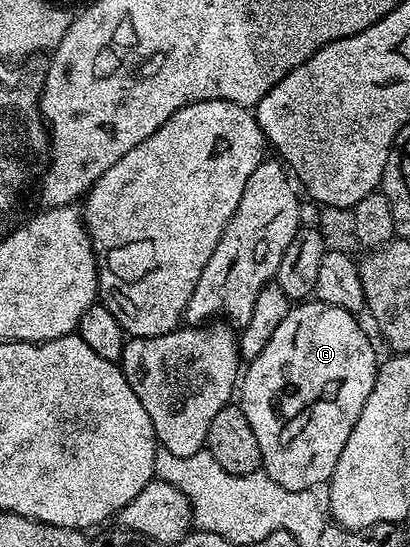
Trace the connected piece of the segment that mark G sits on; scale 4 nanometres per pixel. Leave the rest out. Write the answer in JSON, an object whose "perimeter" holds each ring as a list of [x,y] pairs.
{"perimeter":[[[316,299],[294,304],[289,310],[287,319],[283,319],[283,323],[279,323],[279,327],[275,327],[275,335],[271,335],[267,347],[263,347],[263,351],[259,351],[257,358],[244,366],[243,376],[239,381],[239,404],[243,415],[247,415],[247,423],[251,423],[251,431],[255,431],[255,439],[259,439],[261,469],[287,491],[313,491],[317,489],[316,485],[324,486],[328,482],[335,471],[335,463],[339,463],[339,455],[343,455],[347,435],[351,435],[351,431],[359,419],[359,411],[363,411],[363,403],[367,403],[367,395],[371,395],[371,387],[375,387],[379,356],[377,357],[368,335],[361,330],[361,325],[357,320],[358,318],[354,314],[343,311],[343,307],[331,307]]]}

